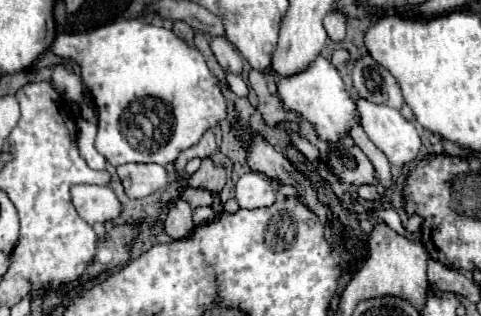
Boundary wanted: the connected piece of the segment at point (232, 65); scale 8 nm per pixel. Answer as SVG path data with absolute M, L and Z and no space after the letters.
M214 36L210 46L212 46L212 52L224 72L232 72L232 74L242 72L242 56L230 40L226 40L222 36Z

